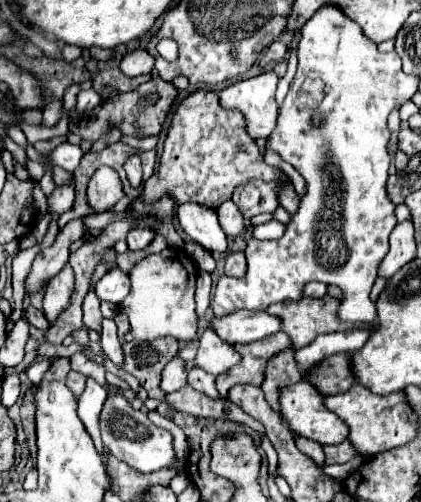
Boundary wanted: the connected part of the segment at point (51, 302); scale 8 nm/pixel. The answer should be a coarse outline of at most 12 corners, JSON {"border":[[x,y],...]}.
{"border":[[66,264],[44,294],[44,314],[50,324],[68,306],[74,286]]}

